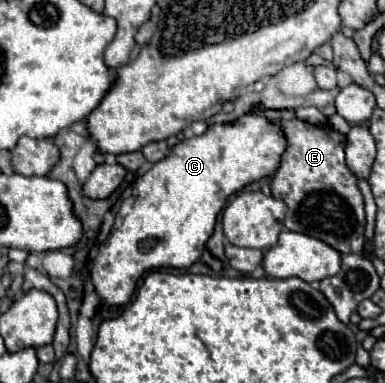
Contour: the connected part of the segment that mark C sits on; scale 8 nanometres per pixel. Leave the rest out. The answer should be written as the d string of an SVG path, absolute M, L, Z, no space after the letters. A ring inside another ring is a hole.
M254 107L252 111L240 115L234 123L214 123L206 129L206 133L184 139L170 147L170 153L162 161L154 163L152 169L136 179L134 205L130 207L130 213L114 223L114 229L110 231L108 239L94 259L90 275L100 299L112 307L126 305L142 273L154 267L184 269L196 263L202 257L204 245L214 231L216 217L226 205L228 197L262 177L274 175L278 171L278 161L282 159L284 151L286 137L282 133L282 125L272 123L260 107Z

